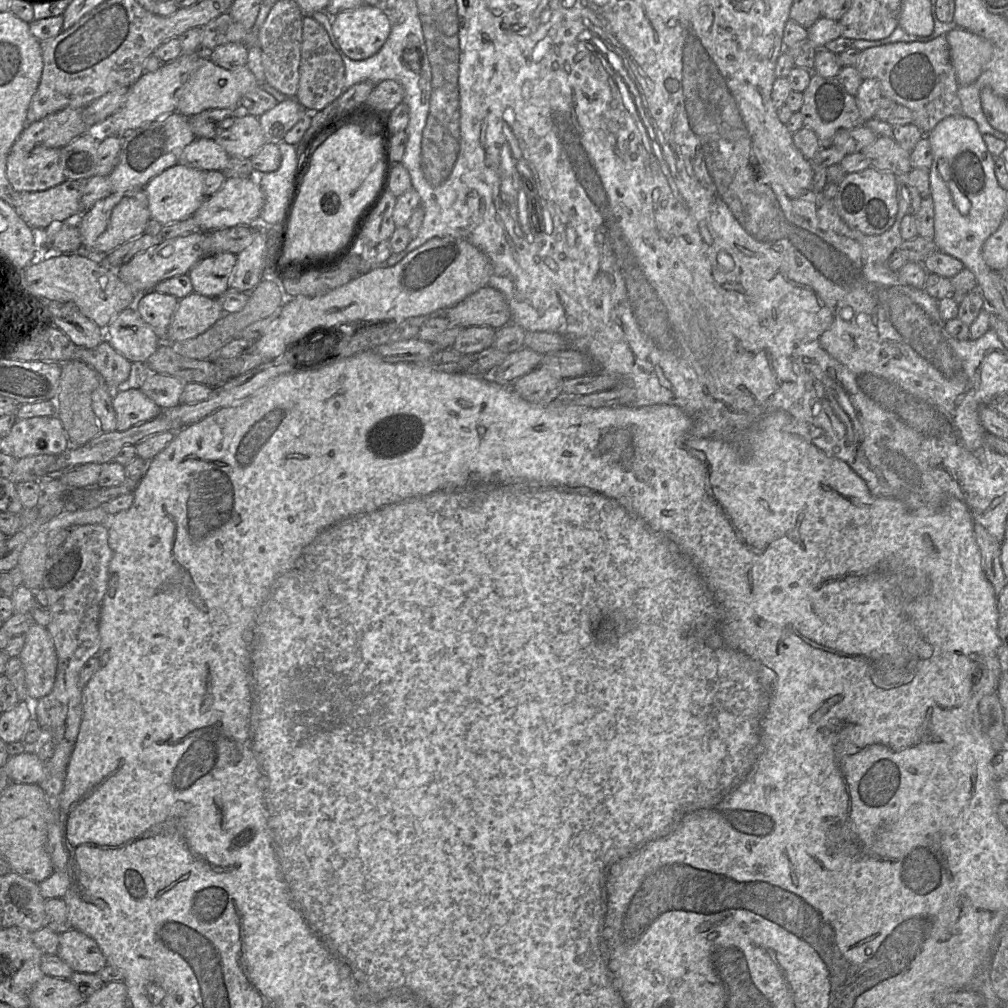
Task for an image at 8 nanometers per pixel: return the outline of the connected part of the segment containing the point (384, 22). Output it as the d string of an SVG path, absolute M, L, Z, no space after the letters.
M362 5L332 17L334 37L352 60L374 55L391 32L391 16L382 6Z

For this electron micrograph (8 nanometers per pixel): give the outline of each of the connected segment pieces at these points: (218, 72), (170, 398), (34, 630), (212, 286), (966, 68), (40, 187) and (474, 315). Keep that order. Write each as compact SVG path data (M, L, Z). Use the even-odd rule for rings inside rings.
M204 55L201 58L201 65L182 87L176 112L190 117L209 109L237 109L241 97L256 86L258 86L258 82L246 65L235 70L227 70L217 66L207 55Z
M152 373L145 378L140 389L164 410L180 404L186 383L175 376Z
M33 623L24 634L25 643L19 659L23 665L28 687L29 701L38 701L48 695L55 684L58 660L53 638L47 627Z
M233 253L206 255L188 272L194 292L219 297L230 287L236 264L237 255Z
M960 28L948 32L946 38L958 85L966 86L974 83L993 56L993 44L979 35Z
M38 147L29 153L9 153L6 176L17 192L44 191L67 179L61 168L61 149Z
M486 286L445 311L450 327L486 326L498 329L511 323L511 313L504 295Z

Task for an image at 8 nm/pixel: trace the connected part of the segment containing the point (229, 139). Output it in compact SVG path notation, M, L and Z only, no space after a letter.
M241 114L231 127L213 138L230 157L250 159L267 142L259 118L251 114Z

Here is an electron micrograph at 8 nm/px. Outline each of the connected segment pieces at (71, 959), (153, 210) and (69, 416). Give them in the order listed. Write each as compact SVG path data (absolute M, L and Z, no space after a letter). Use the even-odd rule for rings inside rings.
M73 928L60 935L57 955L75 972L96 974L107 965L97 942Z
M176 164L152 178L144 187L151 218L165 226L193 216L206 198L204 172L207 171Z
M73 360L62 365L58 393L57 417L60 419L71 446L81 446L98 436L102 430L92 408L92 393L103 381L100 375L82 361Z

